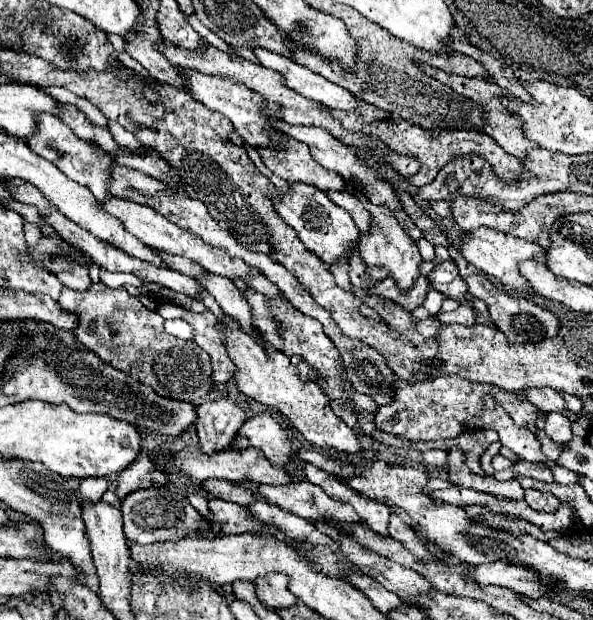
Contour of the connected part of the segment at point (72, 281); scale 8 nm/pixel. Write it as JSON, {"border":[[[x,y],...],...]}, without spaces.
{"border":[[[72,264],[68,272],[58,272],[56,278],[72,290],[86,290],[92,284],[90,276],[88,276],[88,268],[86,266],[76,266],[76,264]]]}

